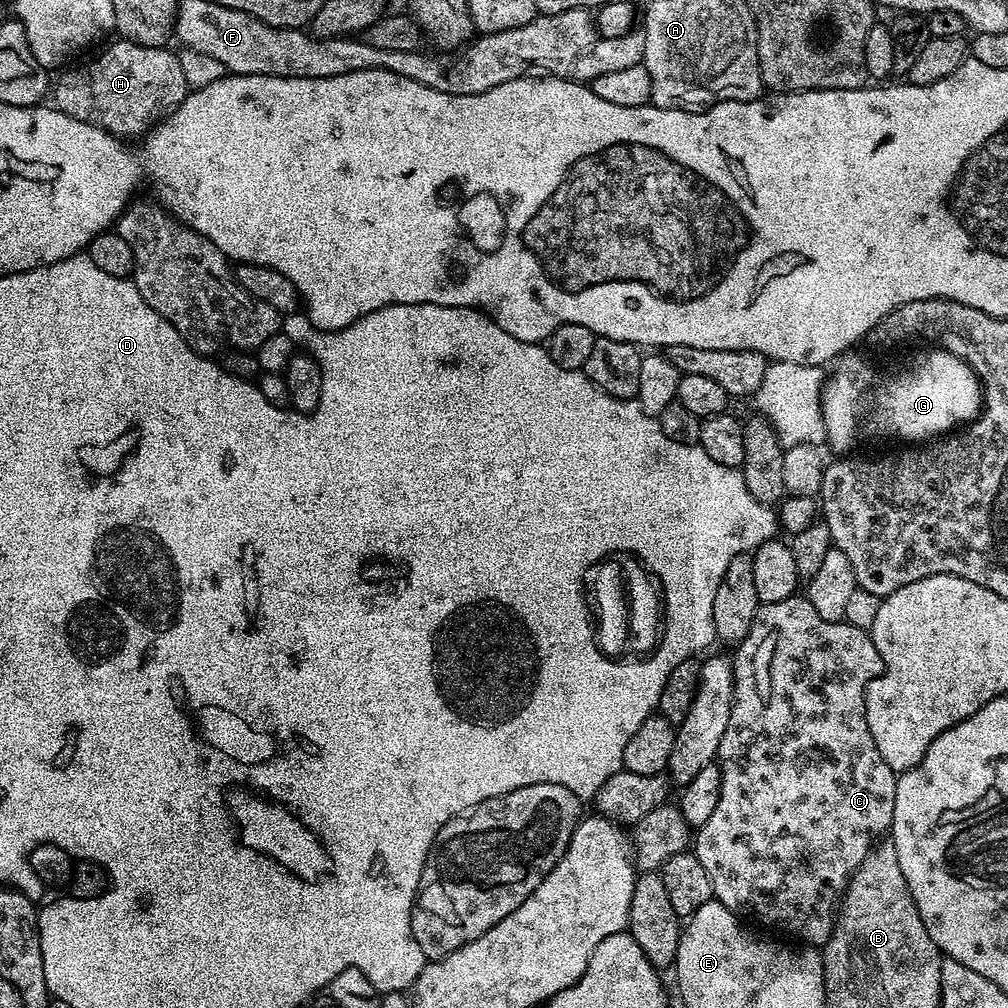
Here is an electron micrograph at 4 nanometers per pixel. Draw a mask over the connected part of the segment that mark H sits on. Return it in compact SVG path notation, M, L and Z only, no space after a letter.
M116 38L111 41L112 45L109 46L108 49L105 50L104 53L101 54L100 57L97 58L93 64L88 64L85 68L72 68L69 72L61 71L59 75L60 77L55 77L54 87L51 89L50 96L53 100L55 107L59 108L60 111L65 112L66 114L70 114L70 118L78 118L82 122L86 122L87 124L93 124L94 126L98 126L102 130L106 130L110 133L111 136L119 136L121 138L132 138L128 136L136 136L135 138L140 138L145 135L153 126L160 123L161 120L164 119L168 113L172 112L185 100L190 91L188 87L188 83L186 82L186 77L182 71L182 62L180 61L179 55L174 51L171 52L171 47L159 47L155 48L154 46L142 46L136 45L132 41L123 40L121 38Z

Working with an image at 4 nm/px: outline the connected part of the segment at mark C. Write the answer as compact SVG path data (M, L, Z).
M800 594L786 598L782 602L763 605L750 626L750 634L746 634L746 638L740 641L735 652L736 656L731 657L734 700L726 734L722 734L722 746L718 757L722 788L718 794L718 806L714 806L714 814L710 814L706 826L702 826L695 833L694 851L706 874L710 874L713 897L722 906L726 906L741 918L753 916L756 920L765 920L770 927L797 936L800 939L797 941L807 942L812 946L823 946L832 936L834 917L838 911L838 901L844 894L844 887L872 851L872 839L883 832L885 835L891 829L894 818L897 773L893 772L890 766L886 766L882 754L878 754L878 746L874 746L874 738L870 738L864 701L868 683L874 677L884 675L884 663L871 635L865 629L847 622L822 618L822 614L818 614L818 610L814 610L809 600Z

